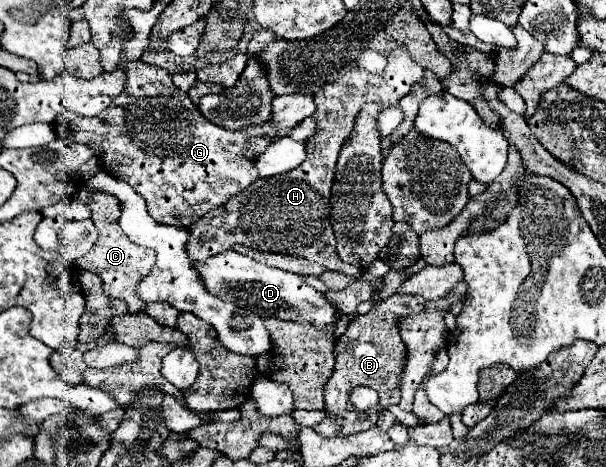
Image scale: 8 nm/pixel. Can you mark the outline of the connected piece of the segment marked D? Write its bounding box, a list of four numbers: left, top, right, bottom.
[195,250,337,328]

